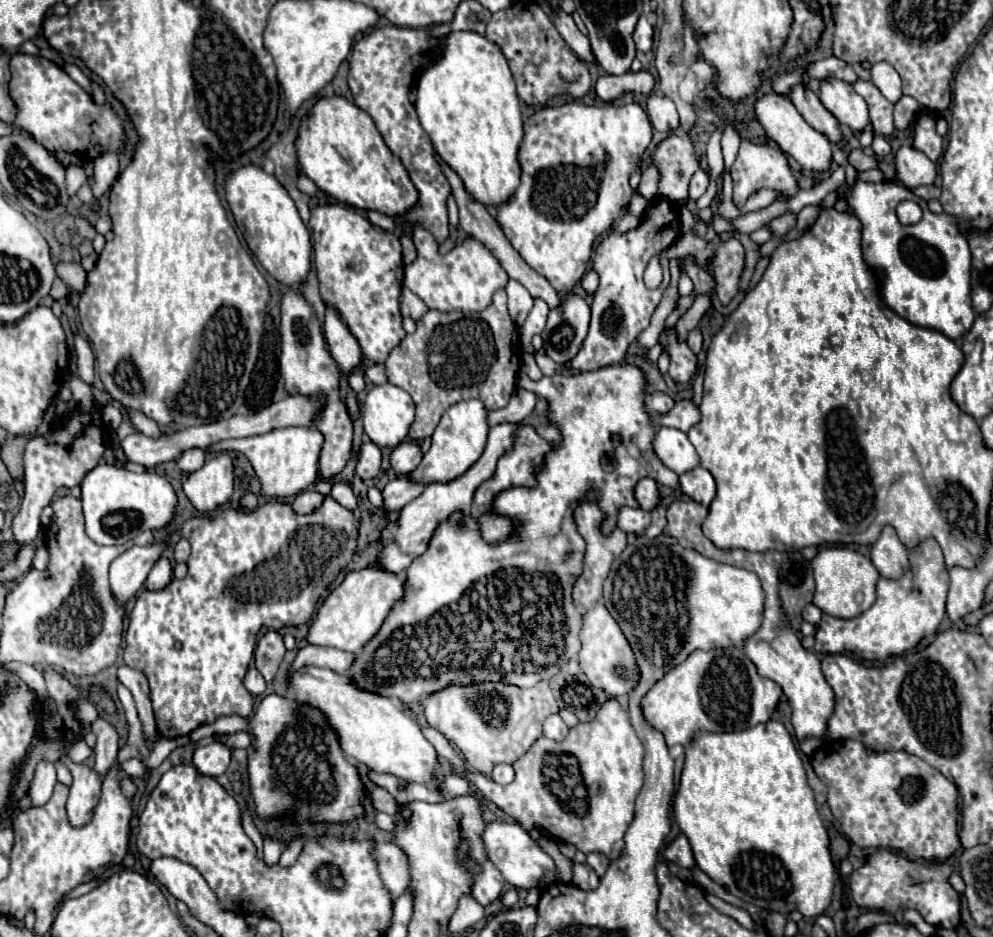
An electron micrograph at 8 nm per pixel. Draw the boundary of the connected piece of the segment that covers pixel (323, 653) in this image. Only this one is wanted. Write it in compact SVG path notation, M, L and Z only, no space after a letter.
M305 645L303 649L297 651L295 661L289 667L287 677L291 679L299 669L303 667L321 667L321 669L331 669L339 675L347 673L349 667L353 665L353 655L347 651L339 651L333 647L315 647L315 645Z

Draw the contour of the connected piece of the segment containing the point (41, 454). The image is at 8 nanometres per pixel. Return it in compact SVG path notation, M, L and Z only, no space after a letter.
M99 411L75 413L65 427L49 431L43 437L33 437L25 449L25 495L21 509L13 517L13 543L33 541L41 529L41 511L47 507L59 487L81 485L83 477L99 463L105 445L103 445L103 421Z

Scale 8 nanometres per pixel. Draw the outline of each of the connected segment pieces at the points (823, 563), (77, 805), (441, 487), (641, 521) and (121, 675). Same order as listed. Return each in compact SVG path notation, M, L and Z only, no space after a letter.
M823 547L819 549L811 565L817 581L817 593L813 597L813 603L827 615L839 619L853 619L875 603L875 587L881 575L869 557L845 547L835 547L835 549Z
M67 755L63 759L67 761L73 773L73 783L69 787L69 799L67 799L67 815L69 815L69 821L75 827L79 827L91 819L91 811L99 801L101 777L93 767L85 763L75 765Z
M503 423L497 425L489 431L489 439L487 439L487 447L483 451L483 455L479 457L479 461L475 465L471 465L461 477L449 481L449 483L431 483L423 489L423 493L413 499L411 503L407 503L399 517L395 521L389 521L383 531L381 531L381 553L375 559L375 565L381 567L387 573L399 575L403 577L407 565L411 565L411 561L419 555L425 553L429 541L431 541L431 533L435 531L435 525L439 525L439 521L443 521L443 517L449 517L455 509L463 509L463 513L471 513L471 501L473 501L473 493L475 489L495 473L495 463L497 459L507 453L507 449L511 449L513 439L515 439L515 429L517 425L511 423Z
M623 507L619 511L619 521L617 527L625 533L633 533L633 535L643 535L643 531L651 525L651 513L643 511L643 509L633 509L633 507Z
M121 665L117 669L117 681L123 683L131 691L131 695L137 703L137 713L139 713L139 719L143 723L143 731L149 739L153 739L153 735L157 733L157 727L155 727L155 719L153 719L153 709L151 709L151 699L149 699L149 685L147 685L145 673L139 671L139 669Z

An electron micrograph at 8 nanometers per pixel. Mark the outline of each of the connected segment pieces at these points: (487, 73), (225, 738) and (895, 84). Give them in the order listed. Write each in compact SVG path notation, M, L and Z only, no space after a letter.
M473 31L449 33L439 57L419 79L415 109L437 155L461 177L473 201L499 207L511 199L521 179L517 161L523 139L521 101L509 65L495 43Z
M245 731L229 733L229 735L217 735L219 743L223 743L229 749L251 749L251 737Z
M881 61L881 63L875 63L871 67L871 81L877 85L877 89L891 101L891 103L897 103L901 99L901 79L899 79L899 73L895 71L893 65Z

